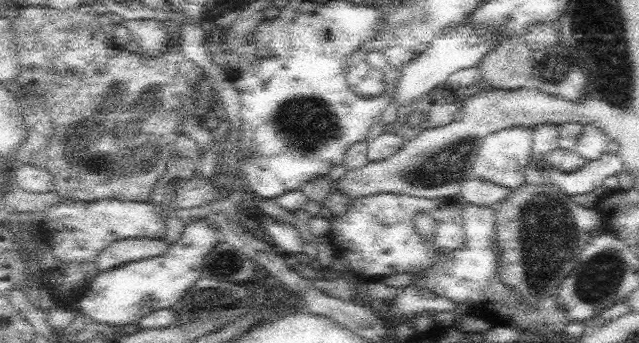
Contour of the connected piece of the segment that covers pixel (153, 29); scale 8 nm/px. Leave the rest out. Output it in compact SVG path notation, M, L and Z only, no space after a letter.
M159 19L126 20L125 24L132 35L134 46L141 49L141 53L150 50L166 50L168 43L167 27Z

